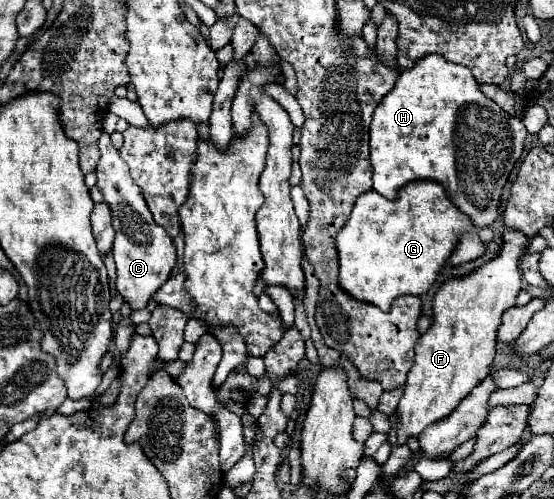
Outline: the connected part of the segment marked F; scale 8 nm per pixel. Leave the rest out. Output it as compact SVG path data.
M505 229L499 257L467 277L447 281L437 291L433 301L433 325L415 345L415 361L407 373L403 397L395 411L397 445L405 445L411 437L417 439L427 425L451 415L461 399L489 375L495 359L501 315L515 305L521 291L519 257L523 249L525 235L521 231Z

